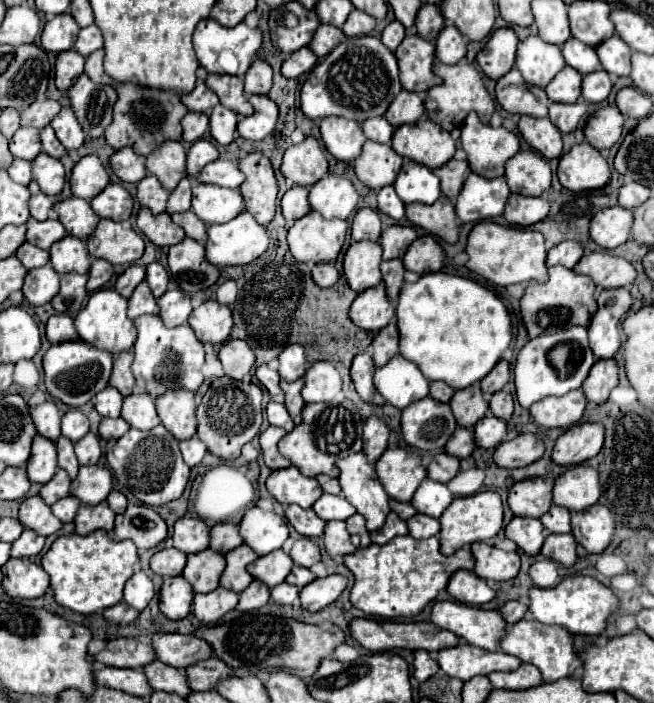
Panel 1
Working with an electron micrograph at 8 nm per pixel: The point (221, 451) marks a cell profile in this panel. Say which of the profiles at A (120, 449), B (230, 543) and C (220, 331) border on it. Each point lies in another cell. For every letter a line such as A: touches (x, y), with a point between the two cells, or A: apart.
A: touches (202, 442)
B: apart
C: apart

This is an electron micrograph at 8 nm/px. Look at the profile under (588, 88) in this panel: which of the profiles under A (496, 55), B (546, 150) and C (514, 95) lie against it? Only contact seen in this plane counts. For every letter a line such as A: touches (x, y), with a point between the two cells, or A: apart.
A: apart
B: apart
C: apart

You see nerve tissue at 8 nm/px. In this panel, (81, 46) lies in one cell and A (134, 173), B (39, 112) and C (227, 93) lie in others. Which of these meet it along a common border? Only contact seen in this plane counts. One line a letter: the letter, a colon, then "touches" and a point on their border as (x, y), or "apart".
A: apart
B: apart
C: apart

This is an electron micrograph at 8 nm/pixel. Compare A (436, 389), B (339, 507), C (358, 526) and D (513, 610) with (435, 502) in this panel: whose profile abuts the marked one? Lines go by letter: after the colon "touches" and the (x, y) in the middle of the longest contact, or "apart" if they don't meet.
A: apart
B: apart
C: apart
D: apart

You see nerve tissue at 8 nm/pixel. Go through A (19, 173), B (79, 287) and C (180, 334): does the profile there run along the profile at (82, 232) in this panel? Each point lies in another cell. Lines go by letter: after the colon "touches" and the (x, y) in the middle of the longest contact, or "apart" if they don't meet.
A: apart
B: apart
C: apart

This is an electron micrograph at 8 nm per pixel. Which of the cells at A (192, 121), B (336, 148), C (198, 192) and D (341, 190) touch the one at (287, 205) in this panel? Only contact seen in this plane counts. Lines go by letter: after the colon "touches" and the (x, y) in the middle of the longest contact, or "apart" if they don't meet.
A: apart
B: apart
C: apart
D: touches (308, 200)

